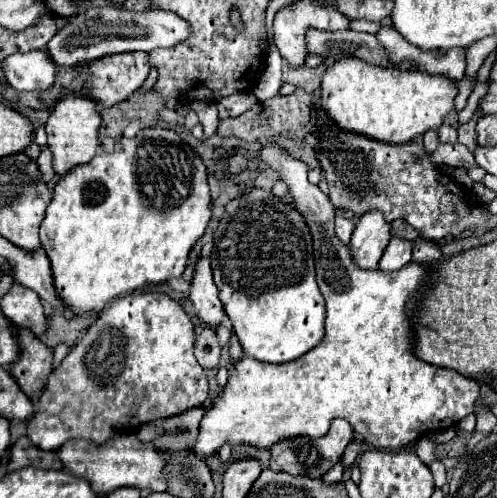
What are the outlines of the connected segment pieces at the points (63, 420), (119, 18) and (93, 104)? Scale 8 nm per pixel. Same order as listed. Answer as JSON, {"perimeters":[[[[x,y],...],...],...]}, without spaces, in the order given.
{"perimeters":[[[[162,292],[126,294],[118,302],[114,302],[112,306],[108,306],[100,312],[98,320],[88,328],[84,338],[76,342],[76,346],[70,350],[70,354],[52,372],[52,376],[48,378],[48,388],[44,390],[44,394],[36,402],[36,412],[28,422],[28,432],[26,434],[28,434],[30,442],[34,446],[40,446],[42,450],[58,450],[66,440],[74,440],[74,438],[84,438],[84,440],[90,440],[94,444],[102,444],[104,440],[108,440],[116,432],[134,430],[144,422],[164,418],[164,416],[174,416],[178,412],[184,412],[190,406],[202,406],[206,398],[208,398],[208,380],[206,380],[206,374],[204,374],[204,370],[200,368],[200,364],[196,362],[196,356],[194,356],[194,324],[190,320],[190,316],[184,312],[184,308],[180,306],[180,302],[172,300],[168,294],[162,294]]],[[[86,6],[86,10],[72,16],[68,24],[64,24],[56,32],[56,36],[48,42],[48,54],[58,66],[74,66],[78,62],[102,58],[106,54],[134,52],[134,50],[152,52],[156,48],[172,48],[178,46],[180,42],[186,42],[190,34],[192,26],[188,26],[184,18],[160,8],[148,8],[142,12],[104,8],[102,12],[102,6]]],[[[66,92],[62,98],[58,98],[58,104],[54,104],[50,118],[46,122],[48,132],[48,144],[54,154],[54,172],[64,176],[74,166],[90,162],[96,152],[100,150],[98,142],[98,130],[102,126],[102,116],[98,102],[90,98],[84,92]]]]}

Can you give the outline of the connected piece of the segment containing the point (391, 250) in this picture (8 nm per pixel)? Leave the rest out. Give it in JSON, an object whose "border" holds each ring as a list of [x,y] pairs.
{"border":[[[392,238],[390,244],[386,246],[382,258],[380,258],[380,270],[382,272],[394,272],[394,270],[400,270],[410,260],[412,260],[410,242],[402,240],[402,238]]]}

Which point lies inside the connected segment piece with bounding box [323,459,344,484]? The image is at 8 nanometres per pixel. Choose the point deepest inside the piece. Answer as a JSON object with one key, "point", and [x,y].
{"point":[335,474]}

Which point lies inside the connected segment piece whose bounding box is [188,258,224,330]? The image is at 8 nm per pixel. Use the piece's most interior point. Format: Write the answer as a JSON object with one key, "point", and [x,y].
{"point":[204,295]}

